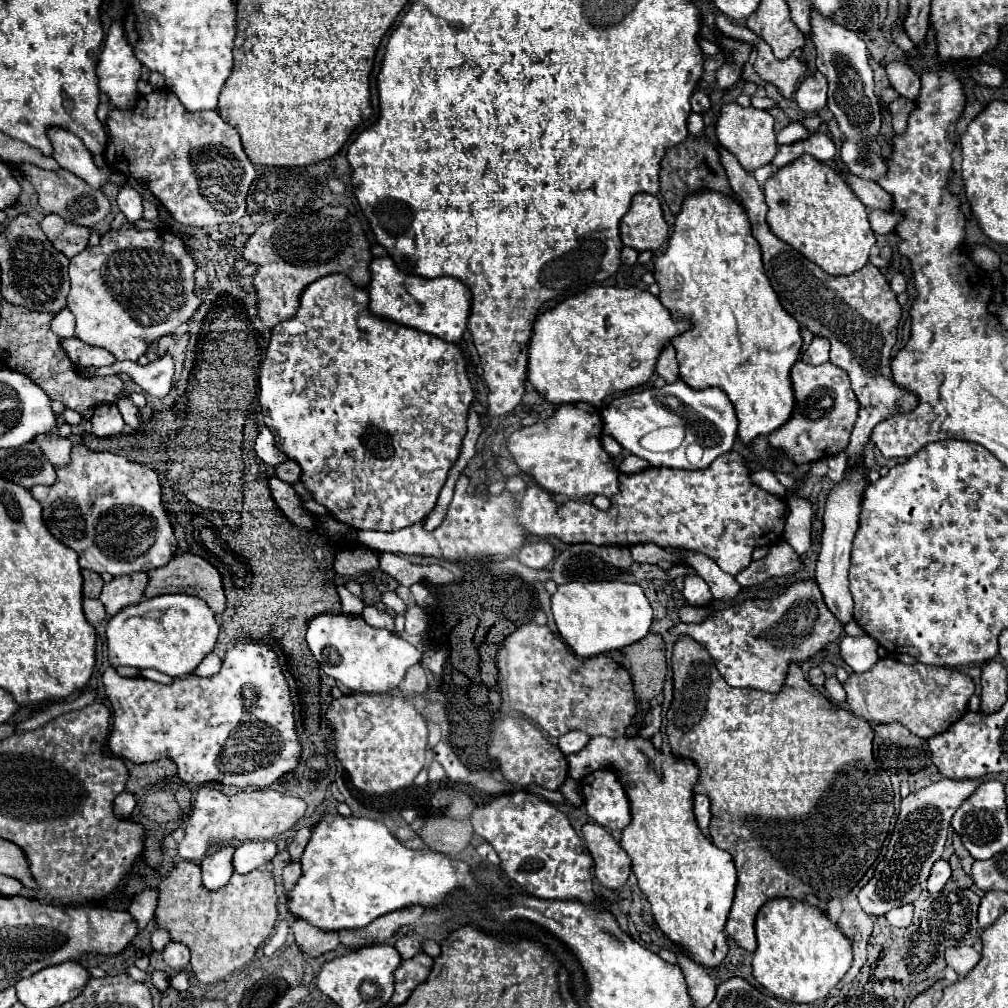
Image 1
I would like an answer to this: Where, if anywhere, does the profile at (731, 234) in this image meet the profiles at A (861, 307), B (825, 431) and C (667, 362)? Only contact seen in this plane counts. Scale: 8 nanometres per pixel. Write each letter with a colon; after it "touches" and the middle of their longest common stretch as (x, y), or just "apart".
A: touches (762, 263)
B: touches (792, 408)
C: touches (676, 359)

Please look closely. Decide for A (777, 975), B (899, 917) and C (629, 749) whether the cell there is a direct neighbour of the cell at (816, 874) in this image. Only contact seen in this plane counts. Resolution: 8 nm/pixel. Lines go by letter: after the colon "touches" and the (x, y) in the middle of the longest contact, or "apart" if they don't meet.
A: touches (759, 911)
B: apart
C: touches (736, 880)

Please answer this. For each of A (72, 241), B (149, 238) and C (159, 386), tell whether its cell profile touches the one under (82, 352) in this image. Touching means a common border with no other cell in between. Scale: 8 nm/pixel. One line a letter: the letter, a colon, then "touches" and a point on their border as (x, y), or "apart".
A: apart
B: touches (96, 346)
C: touches (98, 367)

